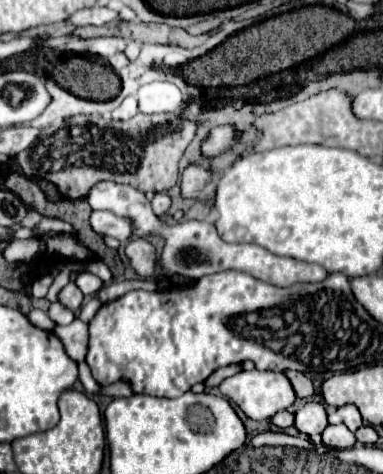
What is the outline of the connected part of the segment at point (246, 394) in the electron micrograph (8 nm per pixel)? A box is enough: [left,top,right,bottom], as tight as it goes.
[218,369,296,421]

